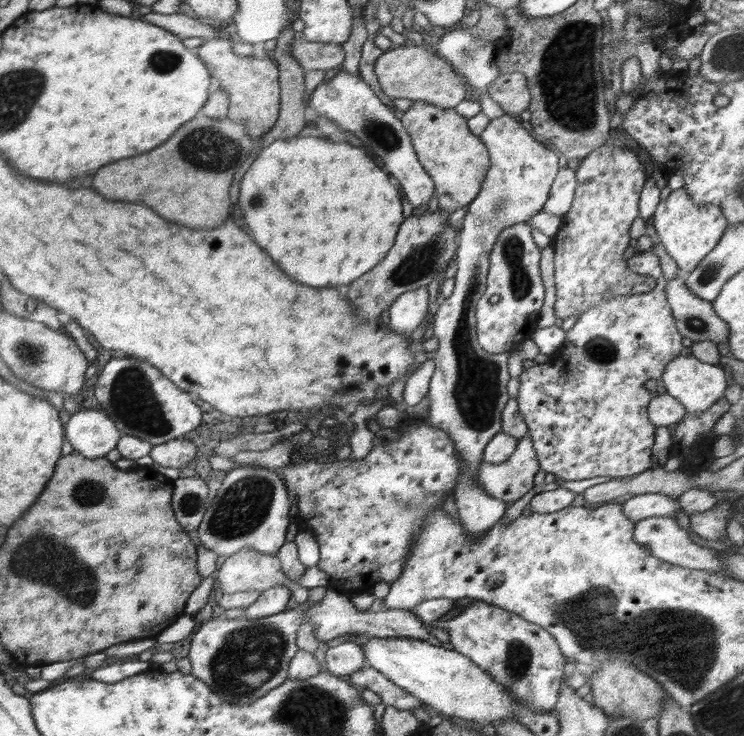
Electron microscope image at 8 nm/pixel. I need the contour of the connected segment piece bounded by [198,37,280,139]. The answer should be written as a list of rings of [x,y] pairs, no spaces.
[[[228,37],[205,39],[198,48],[198,56],[207,64],[213,78],[209,93],[220,88],[226,89],[230,97],[228,118],[246,123],[248,135],[259,139],[274,126],[279,117],[278,66],[270,56],[262,53],[256,56],[238,56],[232,51],[232,47]]]

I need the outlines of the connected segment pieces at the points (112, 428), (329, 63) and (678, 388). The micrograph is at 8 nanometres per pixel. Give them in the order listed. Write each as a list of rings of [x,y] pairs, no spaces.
[[[78,410],[64,425],[65,439],[70,442],[74,452],[86,458],[105,457],[110,450],[114,450],[121,432],[104,410]]]
[[[300,39],[293,43],[290,55],[305,71],[326,70],[331,73],[331,71],[337,71],[338,66],[344,62],[346,53],[340,45]]]
[[[688,351],[668,362],[662,375],[660,386],[663,392],[677,398],[685,406],[686,412],[690,414],[700,414],[708,410],[716,400],[723,398],[728,388],[726,374],[719,364],[713,365],[699,361]]]

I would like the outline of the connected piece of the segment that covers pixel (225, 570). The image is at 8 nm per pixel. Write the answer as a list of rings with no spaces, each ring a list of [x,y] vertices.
[[[244,548],[232,556],[223,558],[222,566],[216,570],[215,577],[217,579],[217,586],[219,587],[220,594],[244,592],[248,590],[264,591],[272,588],[274,585],[284,584],[290,589],[291,594],[295,597],[296,601],[305,605],[309,597],[309,589],[298,586],[298,582],[288,578],[282,570],[280,561],[275,555],[264,554],[252,550],[252,548]]]

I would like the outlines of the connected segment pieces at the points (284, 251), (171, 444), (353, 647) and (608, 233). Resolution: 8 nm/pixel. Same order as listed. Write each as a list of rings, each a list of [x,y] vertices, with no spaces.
[[[290,138],[290,140],[276,140],[272,146],[264,148],[262,154],[254,160],[254,164],[248,168],[240,182],[240,208],[244,212],[244,222],[250,228],[254,242],[264,248],[264,252],[278,262],[278,266],[294,280],[308,284],[308,286],[336,286],[336,284],[350,284],[368,270],[372,270],[392,248],[394,238],[398,234],[400,224],[404,222],[402,216],[402,202],[398,190],[394,190],[388,182],[388,176],[370,160],[362,148],[350,146],[348,142],[330,142],[330,140],[320,140],[320,138]]]
[[[181,437],[152,447],[148,456],[155,464],[180,470],[196,456],[196,446]]]
[[[349,640],[334,647],[328,647],[324,656],[324,668],[332,676],[347,678],[366,666],[362,646]]]
[[[610,143],[592,150],[580,166],[575,170],[578,181],[574,200],[570,210],[562,215],[560,229],[553,236],[553,248],[555,253],[554,265],[556,272],[556,317],[565,319],[571,315],[581,316],[586,310],[593,308],[600,301],[628,295],[632,293],[644,293],[652,290],[654,280],[643,275],[636,275],[626,268],[626,261],[622,254],[629,244],[633,243],[630,236],[630,225],[638,218],[638,203],[648,175],[636,153],[626,147],[614,146]]]

